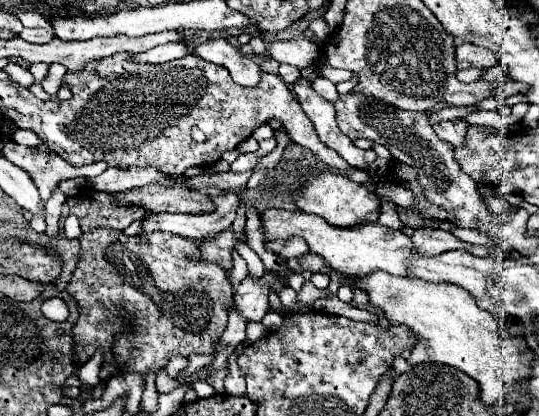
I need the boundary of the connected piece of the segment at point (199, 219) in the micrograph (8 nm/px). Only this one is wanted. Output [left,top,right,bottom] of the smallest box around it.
[143,194,239,242]

